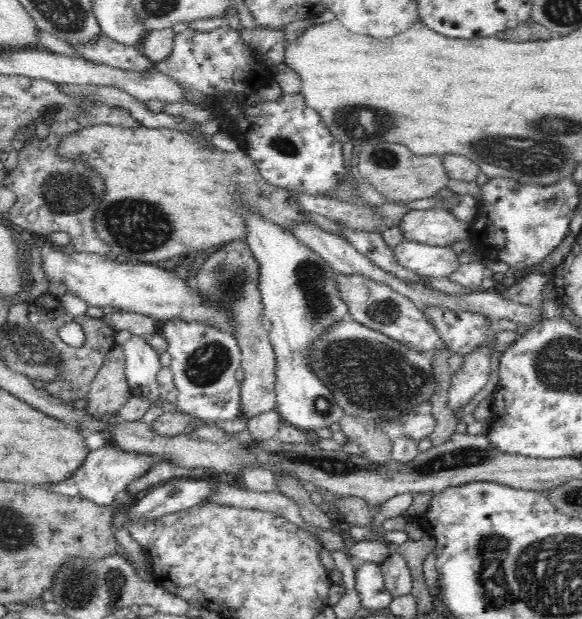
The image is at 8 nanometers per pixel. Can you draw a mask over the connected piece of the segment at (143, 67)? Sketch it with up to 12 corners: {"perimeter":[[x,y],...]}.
{"perimeter":[[106,35],[81,51],[86,60],[143,76],[157,62]]}

